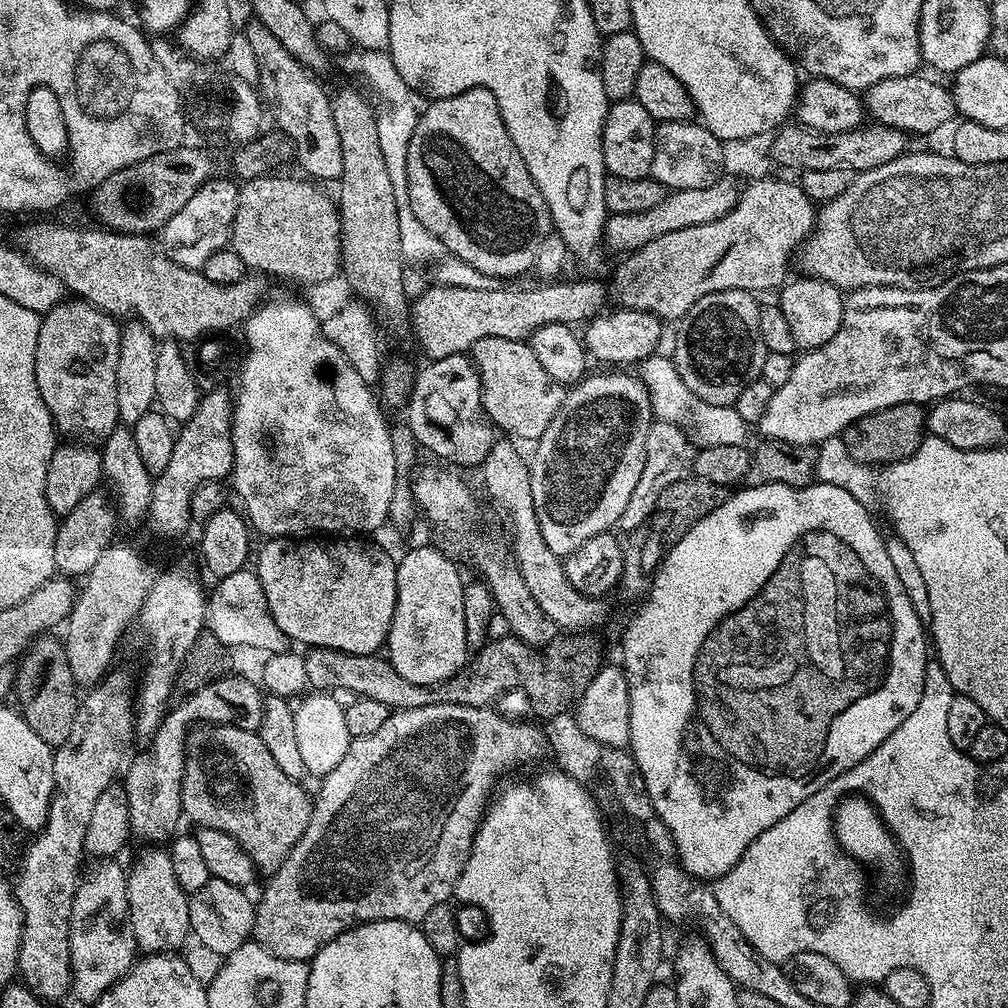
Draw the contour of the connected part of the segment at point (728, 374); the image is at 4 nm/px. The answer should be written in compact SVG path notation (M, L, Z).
M718 290L698 298L678 321L676 349L670 355L680 380L702 402L723 408L735 405L738 394L760 376L765 353L762 334L758 334L760 305L751 292Z

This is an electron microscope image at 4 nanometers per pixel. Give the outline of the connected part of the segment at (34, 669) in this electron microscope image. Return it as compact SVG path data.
M56 634L36 637L28 645L24 655L19 657L19 664L20 668L15 669L16 682L14 685L15 699L20 699L19 711L22 713L24 721L30 726L30 730L34 730L34 734L38 734L38 738L42 738L42 742L46 742L53 750L58 749L66 742L66 738L70 738L70 730L74 726L74 714L78 707L78 695L76 696L78 685L76 679L70 674L70 662L66 662L63 639Z

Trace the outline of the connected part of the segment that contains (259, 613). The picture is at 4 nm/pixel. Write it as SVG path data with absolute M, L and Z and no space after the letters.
M245 568L242 571L236 571L226 578L217 581L216 588L208 598L208 614L206 622L209 631L213 632L220 642L229 648L262 648L266 654L284 653L291 649L292 642L287 634L274 622L273 615L270 614L269 604L266 602L265 591L262 590L260 579L255 571Z

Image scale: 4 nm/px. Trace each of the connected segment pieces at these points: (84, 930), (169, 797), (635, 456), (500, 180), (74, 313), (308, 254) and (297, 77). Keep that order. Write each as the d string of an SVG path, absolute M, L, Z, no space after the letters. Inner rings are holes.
M112 858L105 859L77 883L68 919L71 995L88 1006L95 1005L130 971L138 959L136 939L128 921L128 872Z
M225 674L196 692L187 693L181 699L184 701L176 709L173 707L161 720L160 728L150 738L149 744L152 745L148 752L134 757L128 773L127 768L123 773L125 776L122 776L122 783L126 790L126 800L130 802L130 826L135 839L149 840L149 845L160 846L177 835L176 827L182 821L180 791L184 777L186 739L193 726L234 724L237 728L259 729L265 693L246 677L232 675Z
M628 370L600 371L604 372L598 373L597 376L589 374L580 383L571 385L565 391L562 406L558 406L558 414L554 414L554 422L550 422L550 426L546 426L546 434L542 434L539 440L535 441L536 453L530 456L530 494L534 498L538 530L542 530L542 538L546 538L546 546L550 546L550 550L554 550L554 554L561 558L574 554L574 550L578 550L582 542L594 538L594 534L612 532L619 525L622 514L630 502L630 494L634 494L634 486L638 486L638 478L642 478L642 466L646 462L646 434L650 430L654 417L650 394L646 390L644 381L639 375L632 373L631 376L628 373L631 371Z
M471 88L453 96L433 99L428 108L419 113L406 153L406 182L409 186L410 208L414 212L414 218L418 218L430 234L436 235L451 255L481 271L482 274L505 278L504 276L520 276L524 271L529 271L534 258L538 258L538 246L542 246L542 238L546 238L549 232L553 231L552 218L548 215L546 202L538 186L534 186L534 178L530 178L530 170L526 162L522 162L522 154L518 154L518 146L514 146L514 138L510 138L506 130L506 122L502 122L502 110L498 110L498 98L494 98L494 94L485 88Z
M72 298L69 304L55 304L49 312L43 313L34 374L42 402L46 402L52 423L61 433L85 432L88 436L103 438L118 426L115 379L121 329L103 308L80 298Z
M269 174L266 176L255 176L252 180L243 181L239 185L236 193L236 213L232 223L232 235L230 237L230 247L232 251L242 258L245 269L251 270L256 274L265 274L270 272L276 276L286 276L290 280L305 280L308 284L324 284L327 280L332 280L335 276L339 277L342 272L342 259L340 254L340 213L335 199L332 200L323 192L323 187L317 186L311 179L299 178L300 180L291 180L284 174Z
M252 22L244 36L248 39L247 51L258 58L258 91L270 116L272 111L276 119L275 127L290 138L295 163L300 163L304 171L301 173L316 182L339 181L342 174L342 142L338 142L338 126L334 126L329 93L324 93L323 86L316 81L319 79L299 64L290 50L286 50L286 46L282 46L282 42L266 30L266 26Z

